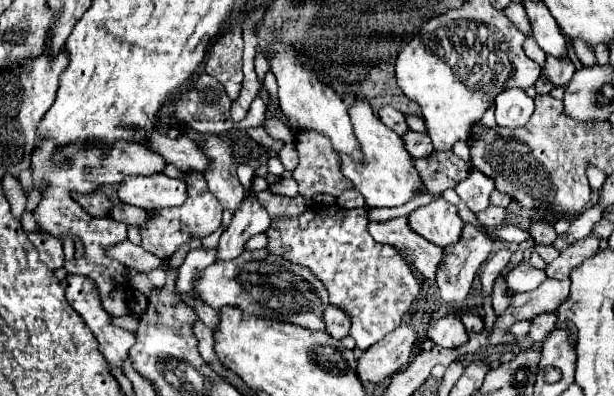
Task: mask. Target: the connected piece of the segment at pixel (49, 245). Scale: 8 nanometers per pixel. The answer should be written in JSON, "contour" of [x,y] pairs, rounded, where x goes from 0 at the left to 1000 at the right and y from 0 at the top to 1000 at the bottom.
{"contour":[[[46,588],[46,604],[55,614],[55,624],[65,634],[65,654],[75,664],[78,679],[91,684],[104,669],[104,634],[101,609],[88,593],[72,588]]]}

